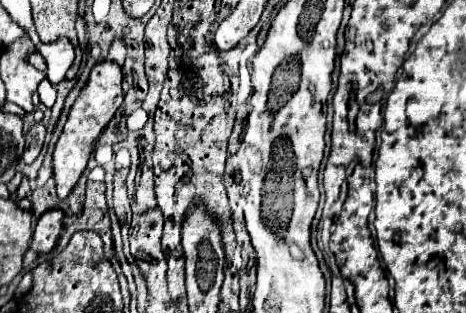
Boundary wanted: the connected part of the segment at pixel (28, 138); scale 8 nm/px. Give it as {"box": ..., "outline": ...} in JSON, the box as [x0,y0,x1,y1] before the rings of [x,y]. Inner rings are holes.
{"box":[23,124,45,164],"outline":[[[33,124],[29,128],[29,132],[25,134],[25,154],[23,154],[25,164],[31,164],[41,154],[43,140],[45,140],[45,126],[43,124]]]}

